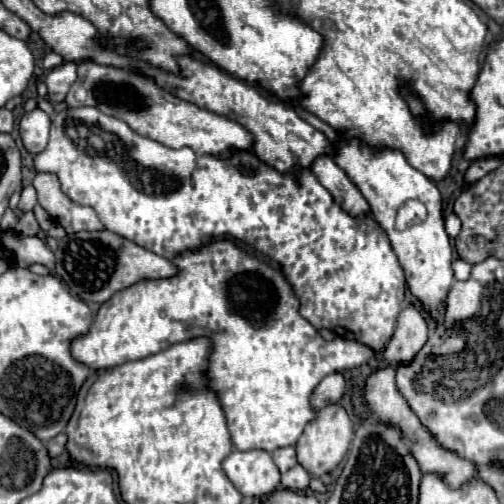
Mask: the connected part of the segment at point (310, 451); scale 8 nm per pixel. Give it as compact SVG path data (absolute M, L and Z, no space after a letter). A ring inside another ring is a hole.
M331 404L317 412L315 420L305 428L301 438L297 440L297 444L295 444L297 462L315 478L329 474L341 464L341 460L347 454L347 448L351 444L351 438L353 438L353 422L349 420L345 408L339 404Z

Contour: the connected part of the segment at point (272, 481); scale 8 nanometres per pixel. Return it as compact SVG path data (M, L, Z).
M233 450L223 460L223 470L233 486L251 498L269 496L279 486L279 468L265 450Z

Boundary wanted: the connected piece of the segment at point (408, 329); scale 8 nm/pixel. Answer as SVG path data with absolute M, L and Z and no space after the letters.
M413 306L403 308L403 312L397 318L395 332L383 352L383 362L387 366L397 364L411 364L421 352L421 348L427 342L427 324L419 310Z

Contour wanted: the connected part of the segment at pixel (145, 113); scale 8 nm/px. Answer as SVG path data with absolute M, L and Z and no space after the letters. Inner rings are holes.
M83 60L77 64L77 80L71 86L65 102L71 108L79 108L79 106L95 106L101 112L109 114L109 116L117 116L119 120L127 122L137 134L151 138L155 142L161 142L163 146L169 148L183 148L189 146L193 148L193 152L197 152L197 156L233 156L233 152L251 152L253 150L253 134L239 122L229 120L227 116L197 108L197 104L185 104L185 100L177 100L177 96L169 96L169 92L165 92L165 88L157 88L157 84L153 84L153 80L145 80L145 76L133 76L133 72L129 72L129 68L109 68L107 64L97 64L93 60Z

